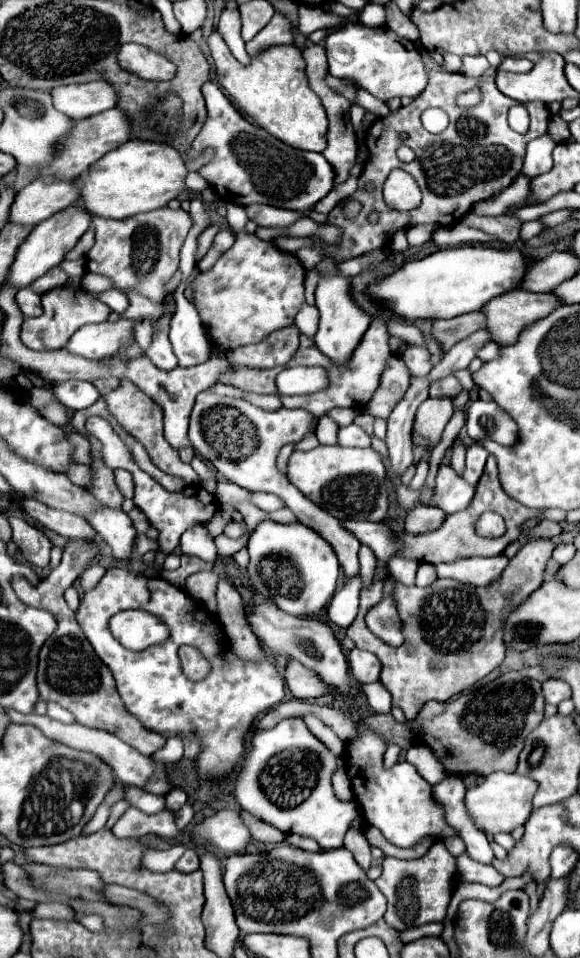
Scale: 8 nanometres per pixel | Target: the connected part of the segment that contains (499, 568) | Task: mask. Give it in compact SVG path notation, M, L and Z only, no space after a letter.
M496 555L496 557L468 557L460 559L454 563L436 563L436 575L438 577L452 577L462 583L470 583L476 587L484 587L492 583L494 579L500 577L504 567L508 565L506 555Z

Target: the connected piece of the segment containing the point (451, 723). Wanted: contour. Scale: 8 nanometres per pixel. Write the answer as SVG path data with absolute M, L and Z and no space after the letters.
M508 671L488 685L472 689L468 695L462 695L448 703L426 703L416 719L422 729L420 735L412 733L406 725L394 721L392 715L372 715L366 719L366 725L374 733L380 733L380 737L388 743L396 743L402 749L408 749L414 743L422 741L434 751L434 755L446 765L452 775L488 775L494 771L514 773L520 749L524 747L524 739L544 719L542 683L520 673L522 671Z

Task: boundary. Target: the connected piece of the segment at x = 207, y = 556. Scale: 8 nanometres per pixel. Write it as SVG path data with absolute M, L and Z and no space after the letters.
M196 525L192 529L188 529L182 539L180 539L180 551L184 555L196 555L200 557L202 561L210 561L214 563L216 561L216 547L214 547L214 541L212 537L208 535L206 527L204 525Z

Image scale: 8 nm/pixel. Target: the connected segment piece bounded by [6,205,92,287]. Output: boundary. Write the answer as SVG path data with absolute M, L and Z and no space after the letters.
M70 205L64 211L58 211L56 215L52 215L52 219L44 219L44 223L38 223L34 227L34 231L26 237L26 241L20 245L6 285L28 287L40 275L44 275L46 271L56 267L64 259L64 255L78 243L78 239L84 235L84 231L90 227L90 221L92 221L92 215L88 215L88 211L84 211L84 207Z

